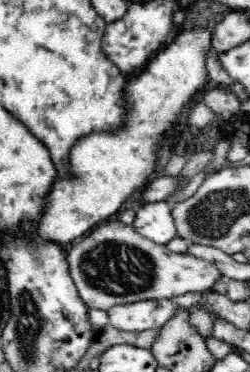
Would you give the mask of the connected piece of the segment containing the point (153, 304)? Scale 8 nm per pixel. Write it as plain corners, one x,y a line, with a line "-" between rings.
171,299
143,300
112,307
106,311
109,324
119,331
139,333
161,329
178,312

